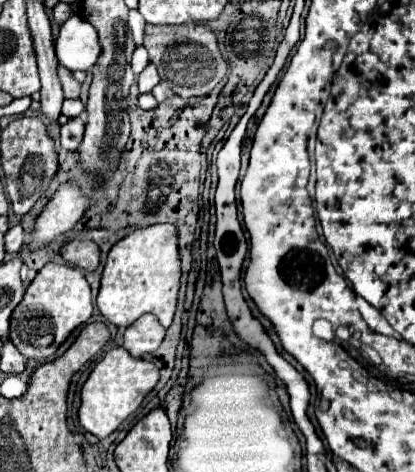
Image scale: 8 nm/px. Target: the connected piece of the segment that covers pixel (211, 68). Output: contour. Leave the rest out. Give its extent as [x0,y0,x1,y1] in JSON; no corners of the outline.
[143,24,227,96]

